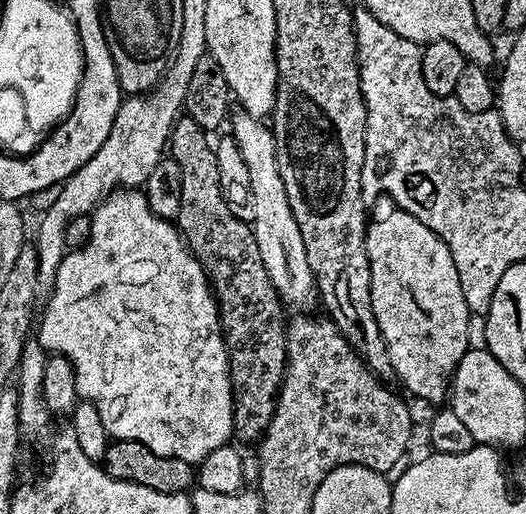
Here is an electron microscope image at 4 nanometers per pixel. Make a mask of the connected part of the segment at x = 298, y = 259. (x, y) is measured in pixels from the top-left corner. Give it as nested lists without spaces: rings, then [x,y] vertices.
[[[239,111],[233,117],[232,135],[240,154],[248,166],[248,179],[252,181],[252,227],[256,246],[260,246],[260,258],[264,261],[264,270],[272,278],[272,286],[278,291],[283,305],[302,310],[305,304],[315,303],[316,289],[314,275],[308,266],[308,250],[304,250],[304,238],[300,238],[300,226],[292,218],[292,206],[288,206],[288,190],[284,190],[284,178],[280,178],[278,155],[274,145],[274,134],[266,128],[261,119]]]

